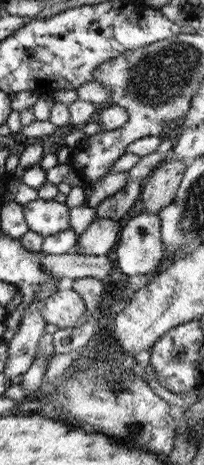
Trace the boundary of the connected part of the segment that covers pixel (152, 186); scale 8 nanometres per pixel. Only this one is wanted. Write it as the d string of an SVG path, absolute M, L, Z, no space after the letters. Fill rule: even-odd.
M179 159L161 161L141 181L140 200L148 213L156 214L171 203L180 184L186 162Z

